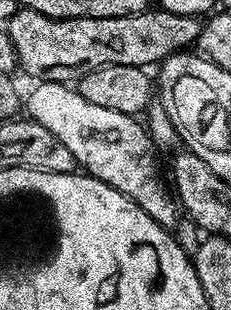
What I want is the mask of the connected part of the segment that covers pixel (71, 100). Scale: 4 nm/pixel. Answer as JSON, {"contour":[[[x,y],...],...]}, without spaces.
{"contour":[[[44,80],[34,86],[36,88],[25,96],[26,115],[51,131],[73,153],[76,165],[86,175],[97,177],[125,194],[125,198],[137,202],[137,206],[161,227],[171,230],[178,225],[181,208],[169,191],[165,176],[163,181],[159,173],[159,160],[155,157],[157,145],[150,131],[136,117],[96,106],[81,98],[74,87],[58,80]]]}

